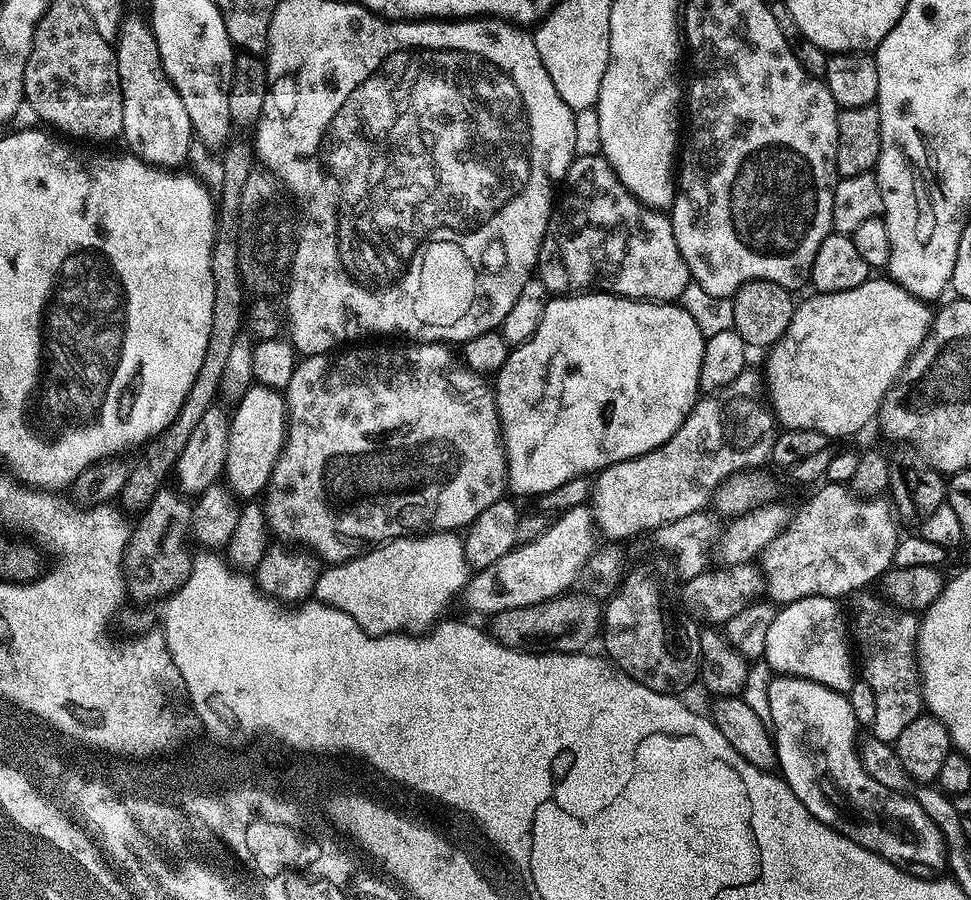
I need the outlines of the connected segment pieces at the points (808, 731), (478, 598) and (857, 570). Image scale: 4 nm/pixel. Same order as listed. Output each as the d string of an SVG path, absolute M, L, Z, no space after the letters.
M776 674L770 682L770 718L779 775L814 818L912 876L945 875L948 845L923 804L911 795L886 790L866 774L858 751L858 725L845 693Z
M585 506L559 513L549 523L548 529L542 534L538 534L538 538L534 538L534 542L517 544L509 552L502 554L502 558L498 558L498 562L494 562L494 566L486 566L475 574L469 575L468 582L462 591L465 606L480 616L491 618L502 610L514 610L518 606L534 606L538 602L554 600L558 596L565 595L571 589L568 587L575 580L577 583L578 577L583 573L584 563L588 561L597 547L592 532L594 533L594 521L591 507Z
M828 482L820 487L815 489L817 492L797 512L791 513L788 524L777 536L778 542L774 542L774 548L770 550L770 556L762 556L759 563L758 567L764 576L763 591L773 605L793 604L796 600L811 596L841 598L840 596L848 596L851 592L859 593L864 590L859 588L864 588L867 584L875 585L884 571L893 567L898 522L891 507L880 498L861 498L851 487L843 484Z

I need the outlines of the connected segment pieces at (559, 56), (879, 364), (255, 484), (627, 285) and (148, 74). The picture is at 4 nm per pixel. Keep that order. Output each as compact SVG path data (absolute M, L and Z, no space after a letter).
M534 30L538 58L554 82L554 90L575 113L595 108L602 90L602 74L610 62L610 30Z
M869 278L862 286L854 286L854 290L816 292L812 294L809 300L799 301L796 304L794 314L790 318L790 326L786 326L786 332L782 334L782 338L778 338L778 342L767 349L768 361L764 364L764 372L762 371L762 380L766 385L766 399L773 416L776 417L777 425L781 429L818 430L826 437L835 438L835 436L852 436L855 432L862 431L871 420L873 423L877 419L880 403L886 394L886 390L890 390L890 386L898 379L900 371L904 369L908 357L911 356L912 351L920 345L922 338L928 333L928 327L931 326L934 315L933 309L928 309L931 307L925 301L919 300L917 296L910 294L890 278L883 279Z
M253 383L252 387L246 390L246 394L242 394L242 398L235 401L233 408L236 409L231 409L228 421L228 445L223 479L232 496L244 502L252 502L267 489L270 474L280 457L284 439L288 433L288 405L285 404L283 395L277 389Z
M603 155L576 156L568 167L568 173L564 175L562 187L564 187L564 193L561 196L559 193L558 199L555 201L552 217L548 220L548 229L546 230L544 241L540 247L540 253L536 259L535 275L543 282L550 294L567 296L569 294L584 294L589 290L595 289L597 292L609 292L611 296L625 296L628 300L643 300L645 302L679 301L680 296L690 282L690 277L686 262L678 250L678 242L674 242L672 221L663 211L655 208L646 208L638 198L634 198L634 194L630 194L630 190L626 190L626 186L622 186L618 174L614 174L614 170L608 165Z
M125 15L120 21L120 32L114 41L116 65L122 86L123 143L128 143L131 155L148 164L176 170L188 159L188 151L194 142L190 114L178 98L178 90L170 82L158 54L158 42L152 33L152 25L140 16Z

